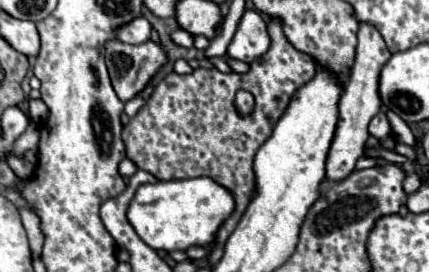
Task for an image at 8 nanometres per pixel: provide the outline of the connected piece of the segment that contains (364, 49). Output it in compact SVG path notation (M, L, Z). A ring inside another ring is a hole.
M369 23L359 25L357 37L359 37L357 57L355 57L349 79L345 83L345 91L339 101L337 129L335 129L335 137L333 137L329 155L327 155L327 179L331 179L331 181L341 181L355 169L355 163L363 155L365 141L369 137L367 125L369 125L371 117L381 111L381 97L377 93L377 81L379 81L379 73L381 73L383 65L389 61L389 49L385 47L385 41L379 35L379 31Z

